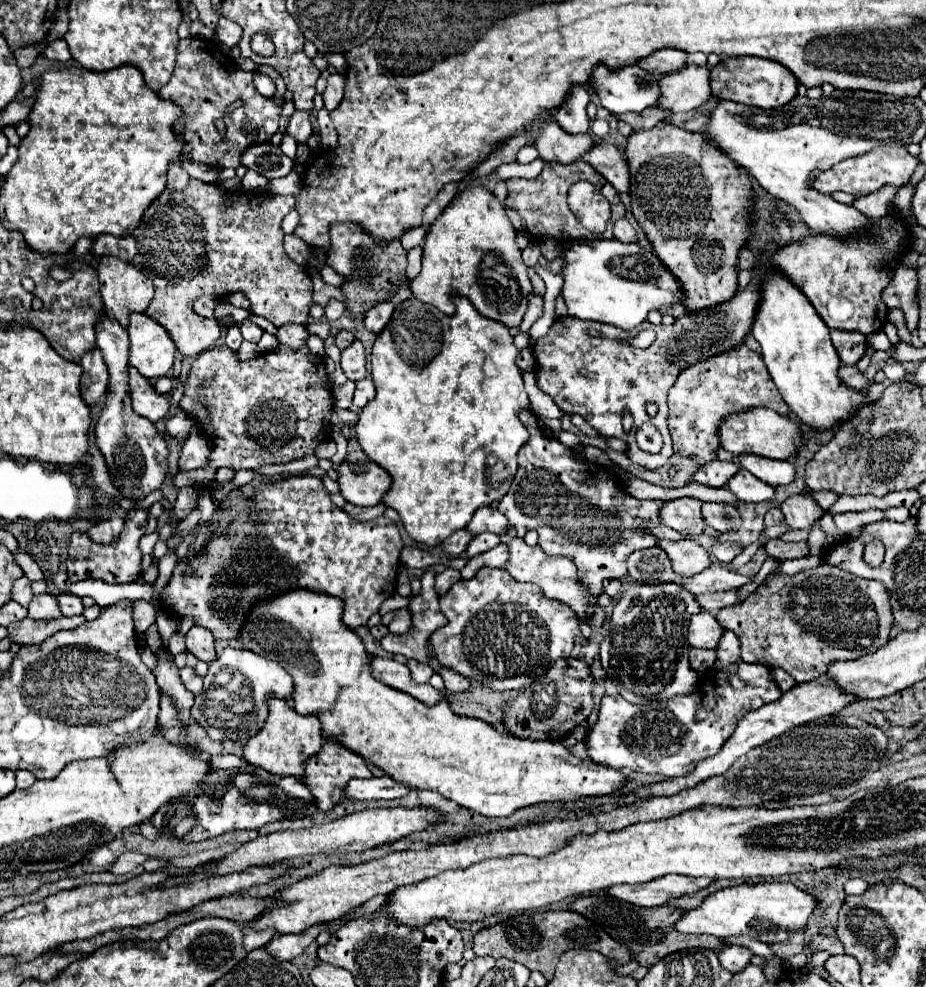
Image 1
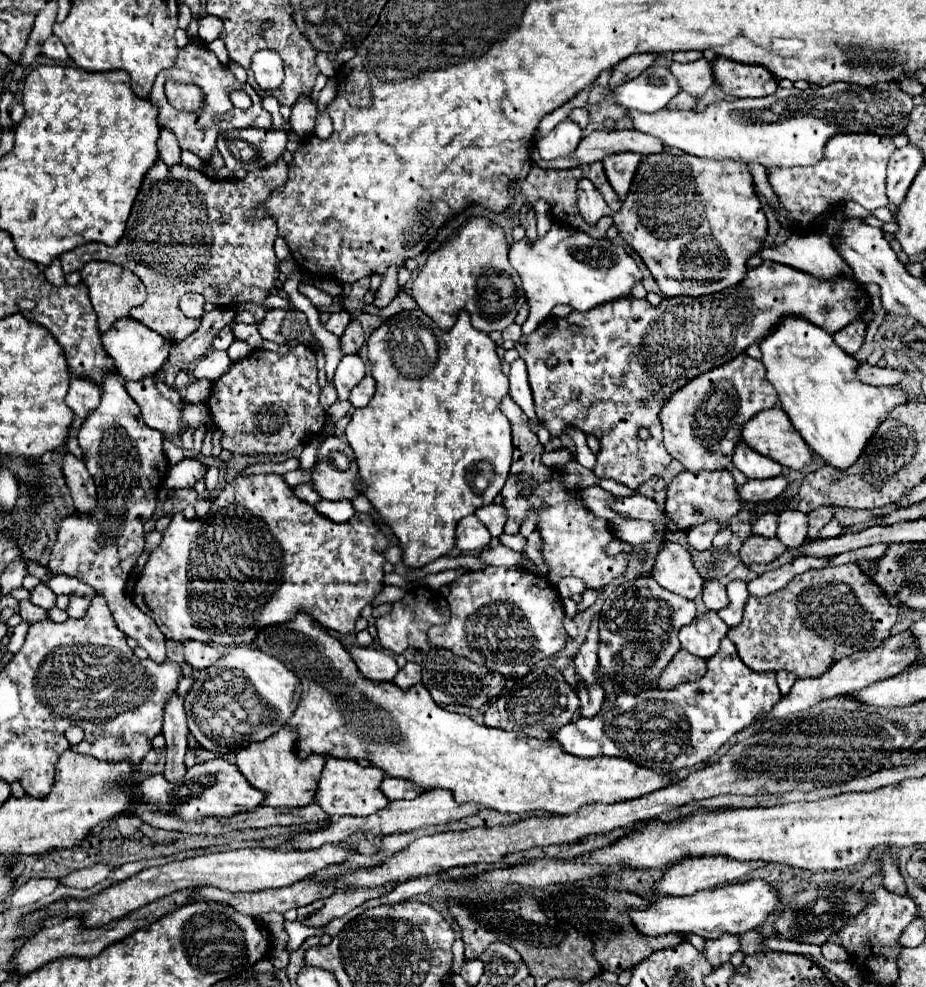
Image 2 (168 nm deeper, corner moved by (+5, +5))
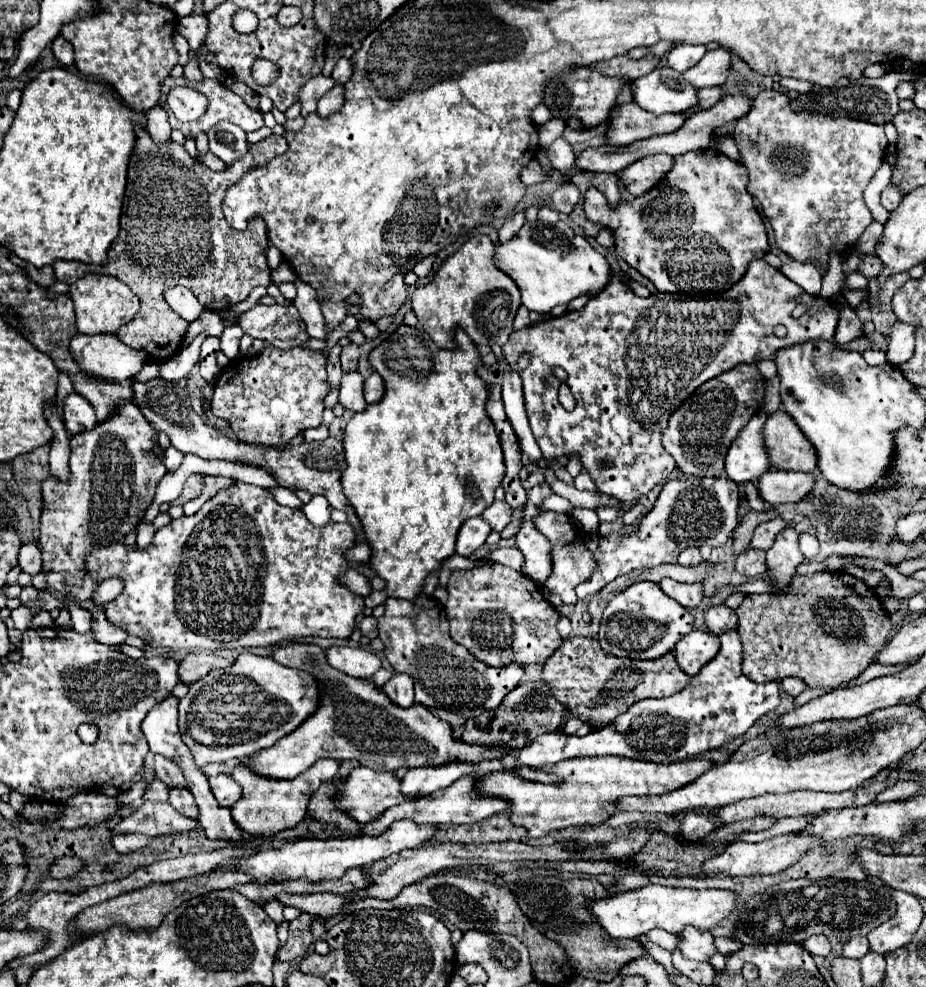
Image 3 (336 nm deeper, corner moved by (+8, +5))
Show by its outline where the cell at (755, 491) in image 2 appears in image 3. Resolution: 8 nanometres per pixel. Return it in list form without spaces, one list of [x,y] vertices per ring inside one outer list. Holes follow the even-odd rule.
[[[770,470],[758,480],[756,486],[760,498],[766,504],[778,506],[784,502],[798,502],[800,498],[804,498],[814,486],[814,476],[804,472]]]

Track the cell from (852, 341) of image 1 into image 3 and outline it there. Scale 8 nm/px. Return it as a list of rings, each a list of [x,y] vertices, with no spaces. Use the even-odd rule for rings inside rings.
[[[844,306],[840,310],[840,320],[838,320],[838,328],[834,334],[834,340],[838,344],[848,344],[856,338],[862,336],[862,322],[856,316],[856,310],[850,306]]]

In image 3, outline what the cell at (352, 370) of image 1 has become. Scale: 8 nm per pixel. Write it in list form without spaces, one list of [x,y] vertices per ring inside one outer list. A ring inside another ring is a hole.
[[[344,372],[342,376],[342,384],[340,384],[340,394],[338,394],[338,402],[352,410],[352,412],[362,412],[366,408],[366,400],[362,396],[362,374],[360,372]]]

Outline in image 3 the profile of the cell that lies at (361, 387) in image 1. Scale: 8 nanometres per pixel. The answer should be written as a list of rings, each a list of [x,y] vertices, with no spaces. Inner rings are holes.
[[[374,372],[372,376],[368,376],[368,378],[364,380],[364,398],[366,398],[368,404],[374,404],[374,402],[378,402],[382,396],[384,396],[384,382],[382,382],[380,374]]]

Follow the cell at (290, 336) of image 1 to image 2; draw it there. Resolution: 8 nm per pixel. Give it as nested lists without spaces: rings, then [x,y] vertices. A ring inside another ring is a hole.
[[[269,310],[265,314],[265,318],[259,322],[259,334],[265,340],[271,340],[275,344],[287,344],[285,336],[279,332],[279,326],[281,326],[285,314],[287,314],[287,310]]]

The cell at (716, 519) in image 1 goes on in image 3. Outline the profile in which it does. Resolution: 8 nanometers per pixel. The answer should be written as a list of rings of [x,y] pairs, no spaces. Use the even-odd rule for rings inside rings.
[[[686,548],[684,552],[680,552],[678,556],[678,564],[682,566],[696,566],[702,562],[702,554],[700,554],[700,548]]]

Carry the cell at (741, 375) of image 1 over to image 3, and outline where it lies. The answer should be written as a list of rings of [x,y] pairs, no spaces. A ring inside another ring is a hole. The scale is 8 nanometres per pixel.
[[[738,364],[732,372],[724,372],[708,384],[702,384],[668,420],[668,428],[662,432],[662,444],[676,460],[676,466],[690,476],[722,476],[724,458],[732,440],[750,422],[750,418],[762,408],[764,378],[756,364]]]

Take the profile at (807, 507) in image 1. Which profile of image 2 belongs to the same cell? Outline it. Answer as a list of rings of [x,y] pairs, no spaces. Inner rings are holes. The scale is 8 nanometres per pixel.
[[[783,510],[779,514],[777,538],[789,548],[799,548],[807,540],[807,514],[795,510]]]

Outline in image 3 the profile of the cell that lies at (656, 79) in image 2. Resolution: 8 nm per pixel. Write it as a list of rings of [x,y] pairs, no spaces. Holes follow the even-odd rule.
[[[656,66],[650,74],[630,84],[634,102],[654,114],[686,112],[696,106],[696,88],[670,66]]]

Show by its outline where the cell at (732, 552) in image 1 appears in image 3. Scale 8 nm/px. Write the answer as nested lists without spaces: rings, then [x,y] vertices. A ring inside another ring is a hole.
[[[750,548],[750,550],[746,550],[744,554],[740,554],[740,556],[736,558],[736,570],[738,570],[740,574],[744,574],[744,576],[750,576],[750,578],[762,576],[762,574],[766,572],[764,556],[766,556],[764,550]]]

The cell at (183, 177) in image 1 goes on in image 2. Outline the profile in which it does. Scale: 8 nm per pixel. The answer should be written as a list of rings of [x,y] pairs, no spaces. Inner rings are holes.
[[[161,128],[161,136],[159,136],[159,158],[165,162],[165,164],[179,164],[179,154],[181,154],[181,148],[175,140],[175,134],[169,132],[167,128]]]

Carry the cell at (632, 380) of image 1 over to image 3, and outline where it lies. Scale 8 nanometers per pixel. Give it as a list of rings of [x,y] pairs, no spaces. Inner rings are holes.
[[[752,260],[742,280],[714,298],[660,292],[650,298],[640,298],[618,278],[612,278],[612,284],[608,284],[600,296],[592,296],[582,310],[566,312],[560,318],[550,316],[534,326],[514,330],[502,346],[502,352],[512,368],[516,368],[520,352],[530,352],[532,356],[530,366],[522,370],[520,376],[524,382],[524,402],[530,428],[544,458],[556,460],[564,454],[578,454],[598,490],[628,504],[650,492],[676,468],[672,456],[664,450],[660,436],[670,414],[698,386],[726,370],[732,370],[740,362],[750,364],[762,358],[772,358],[774,352],[784,346],[800,344],[804,340],[832,340],[838,316],[840,310],[834,308],[832,300],[808,296],[778,268],[772,268],[764,260]],[[780,324],[788,330],[784,338],[774,334],[774,328]],[[552,366],[562,366],[568,374],[566,384],[576,398],[576,408],[572,412],[566,412],[558,400],[558,388],[562,382],[552,374]]]

